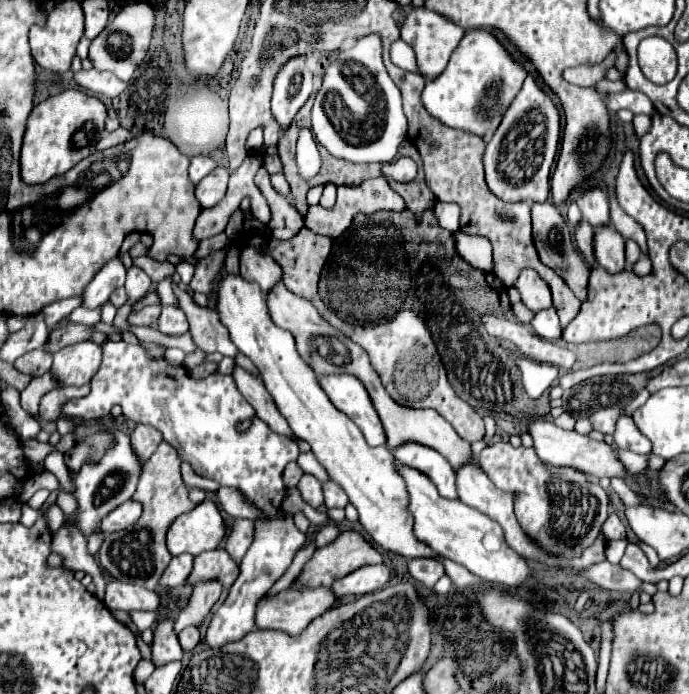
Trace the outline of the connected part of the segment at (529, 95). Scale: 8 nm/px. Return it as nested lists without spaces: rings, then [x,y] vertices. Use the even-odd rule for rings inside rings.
[[[527,76],[521,92],[511,102],[483,156],[485,182],[505,202],[545,202],[549,196],[549,172],[559,142],[559,112],[533,76]]]

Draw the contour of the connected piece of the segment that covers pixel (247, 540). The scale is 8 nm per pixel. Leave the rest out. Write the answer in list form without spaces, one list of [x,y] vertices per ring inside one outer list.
[[[241,518],[235,520],[235,526],[233,526],[233,530],[229,532],[229,536],[225,540],[225,550],[229,552],[229,556],[237,564],[241,564],[241,558],[245,556],[247,548],[251,546],[253,532],[255,532],[255,524],[251,520],[241,520]]]

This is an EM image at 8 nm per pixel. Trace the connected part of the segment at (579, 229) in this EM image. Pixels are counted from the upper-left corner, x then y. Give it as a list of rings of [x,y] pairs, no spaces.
[[[581,220],[575,226],[575,240],[579,250],[585,254],[585,258],[593,260],[593,252],[591,252],[591,234],[593,234],[593,226],[587,220]]]

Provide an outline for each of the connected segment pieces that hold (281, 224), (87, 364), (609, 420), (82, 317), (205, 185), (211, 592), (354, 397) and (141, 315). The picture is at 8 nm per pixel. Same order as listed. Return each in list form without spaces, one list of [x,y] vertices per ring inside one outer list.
[[[259,168],[259,172],[255,174],[255,184],[263,192],[271,210],[271,220],[267,227],[268,235],[275,240],[293,238],[305,226],[301,214],[291,208],[287,198],[271,188],[269,172],[265,168]]]
[[[79,342],[59,350],[53,356],[51,376],[59,388],[89,384],[101,364],[101,346],[95,342]]]
[[[607,406],[607,408],[597,410],[597,412],[591,416],[591,422],[593,422],[595,430],[599,430],[599,432],[603,432],[603,434],[613,434],[619,414],[621,414],[621,408],[619,408],[619,406]]]
[[[77,308],[77,310],[73,310],[73,314],[67,320],[77,322],[77,324],[93,324],[93,322],[99,322],[101,320],[101,308],[95,308],[95,310]]]
[[[215,168],[211,176],[205,176],[195,186],[195,198],[199,200],[201,208],[211,208],[225,196],[227,180],[229,180],[229,172],[225,168]]]
[[[209,580],[207,584],[197,584],[193,588],[191,598],[183,606],[179,618],[175,620],[175,632],[181,632],[187,626],[199,628],[205,622],[205,618],[209,616],[213,604],[219,600],[219,596],[221,596],[221,588],[219,588],[219,584],[215,584],[215,580]]]
[[[323,374],[319,376],[319,386],[325,390],[333,406],[347,414],[359,426],[369,446],[385,444],[381,420],[359,378],[351,374]]]
[[[157,304],[155,306],[145,306],[141,312],[131,314],[129,322],[135,324],[135,326],[153,326],[157,322],[159,314],[161,314],[161,306],[157,306]]]

